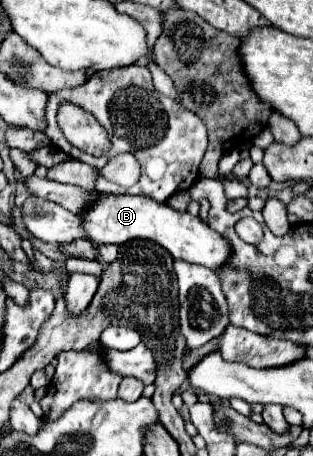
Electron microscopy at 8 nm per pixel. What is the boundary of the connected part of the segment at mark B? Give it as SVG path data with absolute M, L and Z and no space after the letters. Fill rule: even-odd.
M101 195L99 205L93 205L93 209L89 209L89 213L83 215L83 227L95 245L105 243L121 245L129 239L145 237L157 241L159 245L165 245L165 249L169 249L169 253L173 253L175 259L197 263L213 271L219 271L223 265L227 265L233 253L229 239L211 229L205 221L201 221L195 215L181 213L169 205L149 201L149 197Z

